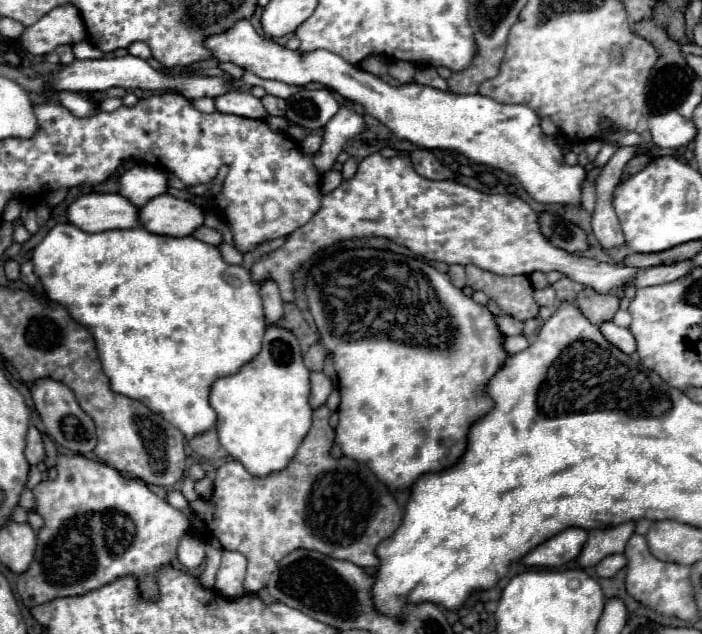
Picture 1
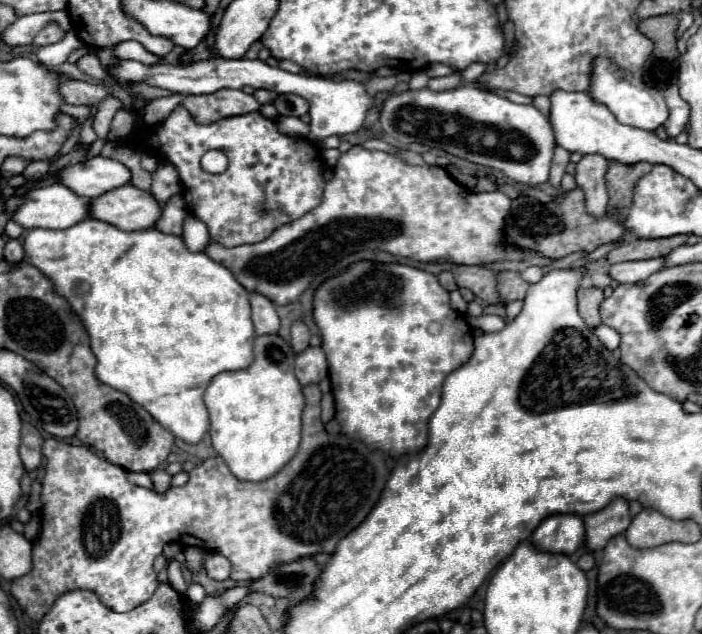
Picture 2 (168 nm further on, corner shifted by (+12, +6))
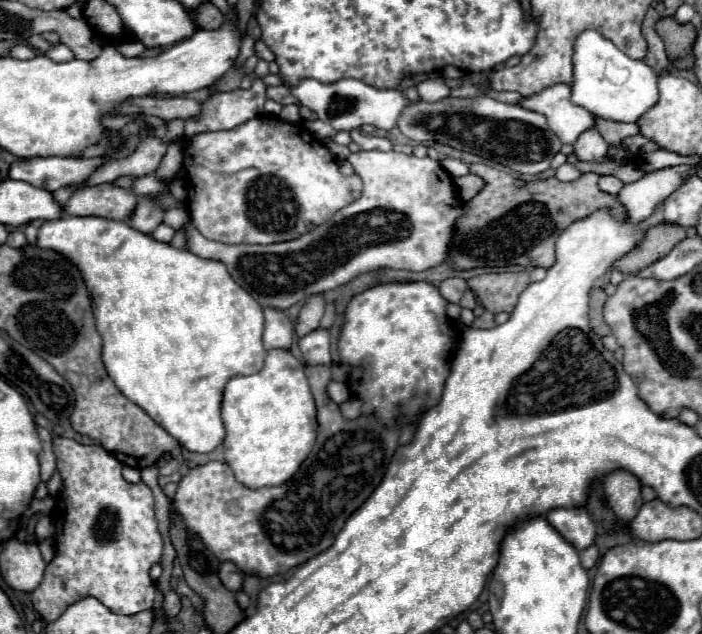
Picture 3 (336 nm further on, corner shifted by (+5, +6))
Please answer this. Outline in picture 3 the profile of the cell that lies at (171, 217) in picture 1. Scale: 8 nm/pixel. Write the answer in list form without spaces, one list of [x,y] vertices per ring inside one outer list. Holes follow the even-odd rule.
[[[113,182],[85,186],[73,192],[63,204],[67,216],[101,216],[111,220],[129,220],[135,212],[139,198],[127,190],[113,186]]]

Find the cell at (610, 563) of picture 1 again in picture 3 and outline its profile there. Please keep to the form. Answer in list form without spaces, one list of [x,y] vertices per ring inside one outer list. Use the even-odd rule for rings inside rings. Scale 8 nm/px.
[[[589,546],[587,550],[581,550],[581,552],[579,552],[579,558],[581,558],[581,564],[583,564],[587,570],[593,568],[593,566],[597,564],[597,558],[599,558],[597,546]]]

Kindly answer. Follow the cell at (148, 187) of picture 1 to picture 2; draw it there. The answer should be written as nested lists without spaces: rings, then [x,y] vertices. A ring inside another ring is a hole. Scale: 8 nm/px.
[[[94,156],[86,162],[66,166],[56,174],[46,174],[46,178],[56,178],[82,198],[96,198],[108,190],[130,184],[130,170],[118,160]]]

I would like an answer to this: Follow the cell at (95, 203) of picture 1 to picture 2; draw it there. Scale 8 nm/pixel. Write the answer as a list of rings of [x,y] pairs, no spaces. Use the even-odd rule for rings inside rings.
[[[60,184],[32,188],[24,192],[24,202],[12,212],[12,220],[22,228],[68,228],[90,216],[86,198],[76,198]]]

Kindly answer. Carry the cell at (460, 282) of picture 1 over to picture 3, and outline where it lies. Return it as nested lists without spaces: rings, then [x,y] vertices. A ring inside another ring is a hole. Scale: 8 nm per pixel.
[[[447,278],[445,282],[441,282],[439,290],[441,290],[441,294],[443,294],[443,298],[445,298],[447,302],[459,304],[463,292],[467,290],[467,282],[465,282],[463,278]]]

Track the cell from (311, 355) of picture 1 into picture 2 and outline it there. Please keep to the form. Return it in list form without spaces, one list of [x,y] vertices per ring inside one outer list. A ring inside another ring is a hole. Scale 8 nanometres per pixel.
[[[298,320],[298,322],[292,324],[290,334],[292,334],[290,344],[292,344],[292,348],[294,348],[296,354],[308,346],[308,340],[310,340],[310,328],[308,328],[302,320]]]

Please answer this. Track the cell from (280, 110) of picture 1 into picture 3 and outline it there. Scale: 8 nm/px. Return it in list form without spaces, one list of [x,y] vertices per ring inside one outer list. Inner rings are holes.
[[[269,86],[267,88],[267,98],[275,100],[279,104],[297,104],[297,98],[285,86]]]

